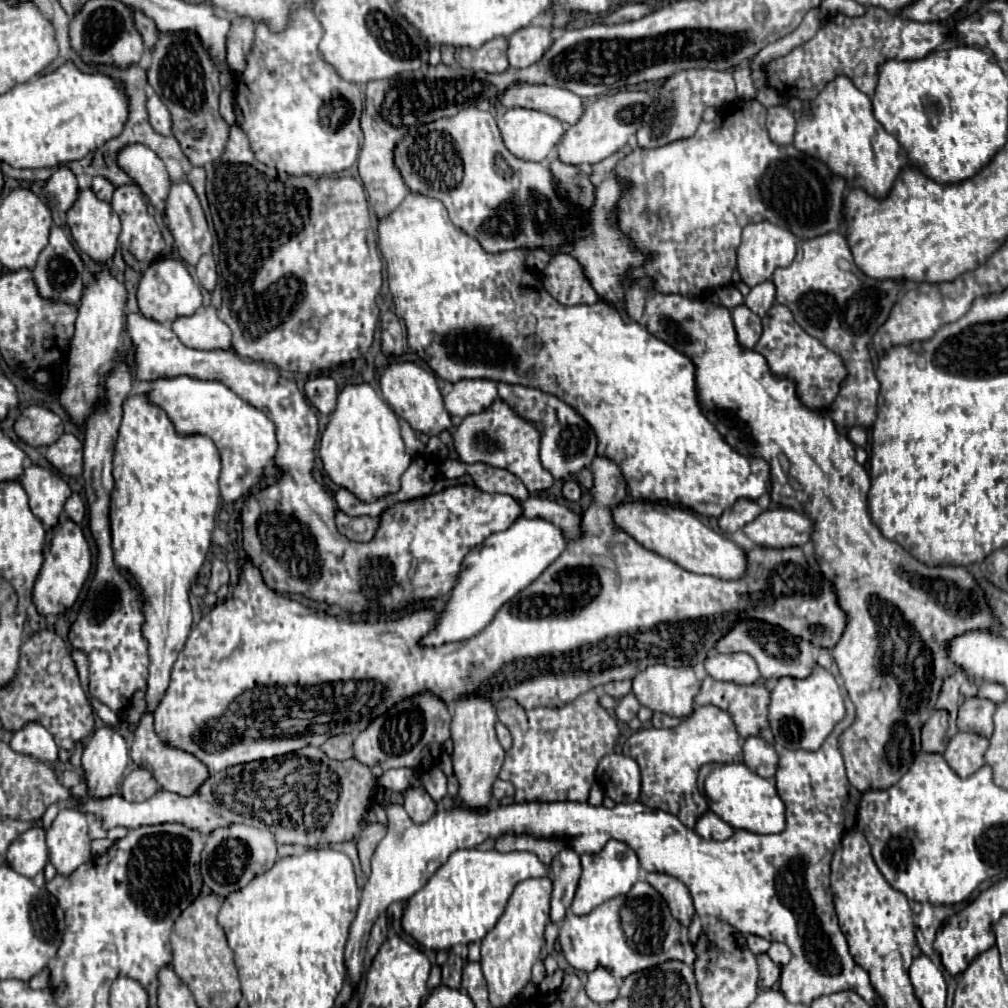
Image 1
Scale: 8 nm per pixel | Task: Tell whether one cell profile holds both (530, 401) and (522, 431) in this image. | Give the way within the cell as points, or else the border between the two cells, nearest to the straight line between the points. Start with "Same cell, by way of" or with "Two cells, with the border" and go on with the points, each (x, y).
Two cells, with the border (499, 399), (509, 404), (518, 416), (537, 425), (537, 429), (541, 431), (540, 460), (542, 461), (542, 466), (552, 474), (555, 481)

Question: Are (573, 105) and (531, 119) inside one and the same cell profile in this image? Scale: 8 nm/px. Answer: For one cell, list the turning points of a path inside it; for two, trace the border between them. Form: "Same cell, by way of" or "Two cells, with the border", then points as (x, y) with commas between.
Two cells, with the border (504, 109), (520, 107), (529, 108), (532, 110), (539, 110), (540, 112), (544, 112), (544, 114), (554, 116), (554, 118), (557, 118), (566, 127)

